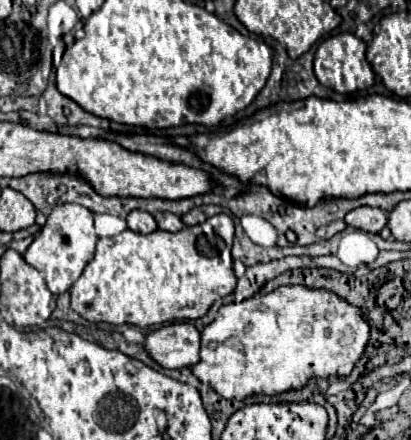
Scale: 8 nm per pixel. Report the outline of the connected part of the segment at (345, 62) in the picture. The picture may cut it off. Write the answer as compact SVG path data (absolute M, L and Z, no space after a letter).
M342 32L338 36L326 38L314 56L314 72L320 84L334 88L340 94L352 94L360 90L368 90L374 84L374 70L366 60L366 44L350 32Z

